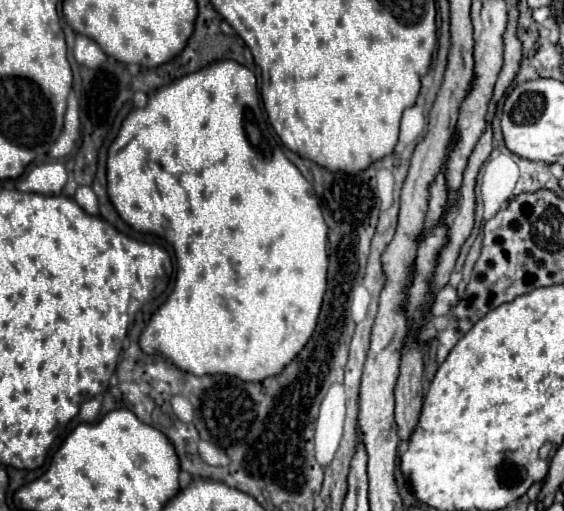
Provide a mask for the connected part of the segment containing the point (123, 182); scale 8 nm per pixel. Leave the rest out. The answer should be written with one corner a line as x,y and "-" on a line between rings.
234,60
214,62
208,68
188,74
170,86
164,86
150,94
146,108
136,108
122,122
122,128
108,150
108,196
114,204
118,216
142,234
154,234
164,238
176,254
178,260
178,280
168,296
168,300
156,310
148,326
140,336
140,348
146,354
162,354
174,362
184,372
194,376
226,374
230,378
240,378
244,382
262,382
270,376
278,376
308,344
318,324
318,314
322,308
322,298
326,292
326,270
328,270
328,226
322,218
318,198
312,184
300,174
300,170
282,154
276,134
270,130
262,108
256,86
256,76
242,64

